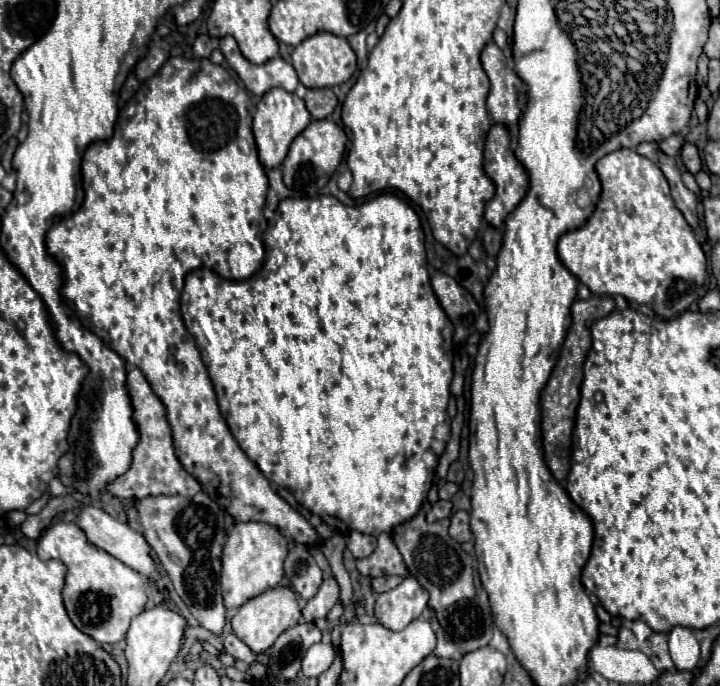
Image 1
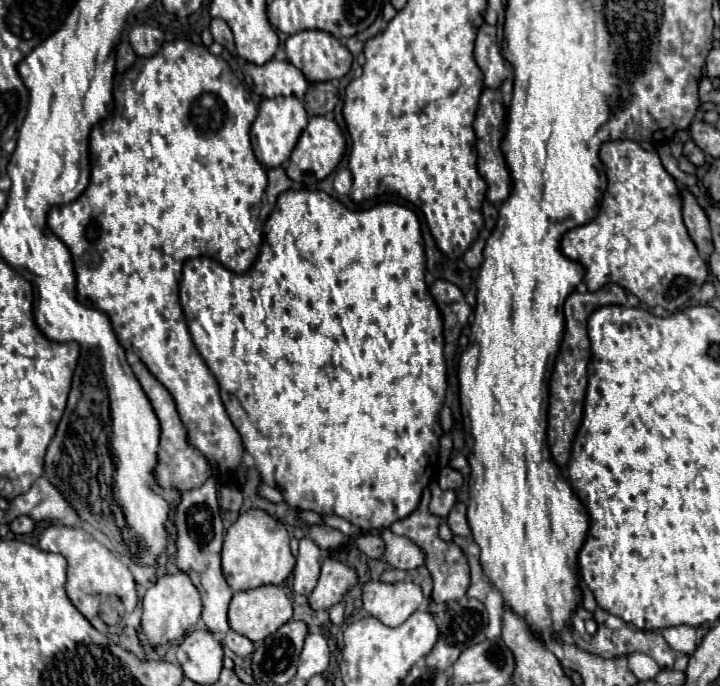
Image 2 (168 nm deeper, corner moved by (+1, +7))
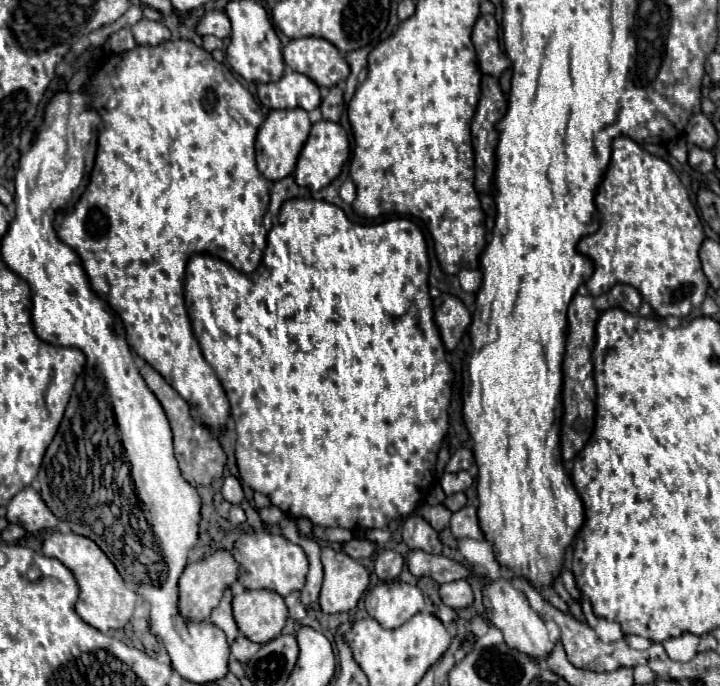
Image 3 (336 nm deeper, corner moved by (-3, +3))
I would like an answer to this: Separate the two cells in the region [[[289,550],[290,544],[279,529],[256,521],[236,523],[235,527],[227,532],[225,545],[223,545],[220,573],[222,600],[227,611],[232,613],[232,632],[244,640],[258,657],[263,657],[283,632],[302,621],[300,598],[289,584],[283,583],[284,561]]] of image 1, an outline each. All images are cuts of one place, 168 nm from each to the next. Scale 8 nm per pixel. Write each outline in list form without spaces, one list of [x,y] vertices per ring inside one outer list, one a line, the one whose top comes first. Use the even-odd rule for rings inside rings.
[[[256,521],[236,523],[227,532],[221,556],[220,586],[227,611],[232,613],[267,589],[283,584],[284,561],[289,550],[290,544],[279,529]]]
[[[287,583],[269,588],[263,594],[255,596],[255,598],[245,602],[243,606],[232,612],[232,632],[241,640],[244,640],[256,656],[263,657],[264,653],[273,647],[273,644],[283,632],[301,623],[302,610],[300,609],[300,603],[297,593]]]

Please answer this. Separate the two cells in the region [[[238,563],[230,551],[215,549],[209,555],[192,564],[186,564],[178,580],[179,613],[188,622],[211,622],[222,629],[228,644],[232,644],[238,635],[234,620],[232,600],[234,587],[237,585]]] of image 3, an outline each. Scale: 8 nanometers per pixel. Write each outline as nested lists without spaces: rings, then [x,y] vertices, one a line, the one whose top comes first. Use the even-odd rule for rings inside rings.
[[[221,549],[212,550],[209,555],[204,556],[204,558],[192,564],[187,563],[184,572],[180,574],[178,580],[179,601],[177,604],[179,605],[180,616],[188,622],[207,622],[212,610],[220,604],[220,599],[222,599],[224,590],[236,587],[238,569],[238,563],[236,563],[232,553]]]
[[[227,588],[224,590],[222,599],[220,599],[220,604],[212,610],[208,620],[224,631],[228,644],[232,644],[233,641],[236,640],[236,637],[241,635],[233,616],[233,592],[234,588]]]

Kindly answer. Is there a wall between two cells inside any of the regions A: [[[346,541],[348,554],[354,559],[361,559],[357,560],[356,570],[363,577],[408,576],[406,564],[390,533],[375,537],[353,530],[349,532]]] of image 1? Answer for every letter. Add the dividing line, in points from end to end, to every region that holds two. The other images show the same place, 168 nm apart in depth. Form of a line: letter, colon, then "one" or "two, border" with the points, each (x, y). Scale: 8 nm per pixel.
A: two, border (377, 537), (376, 545), (372, 551), (365, 557), (360, 558)

